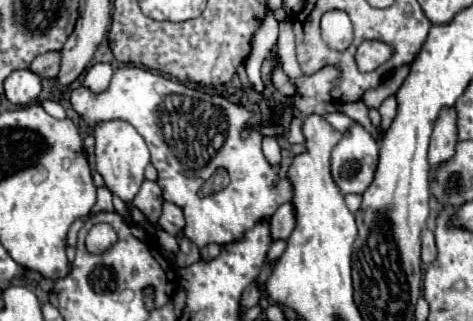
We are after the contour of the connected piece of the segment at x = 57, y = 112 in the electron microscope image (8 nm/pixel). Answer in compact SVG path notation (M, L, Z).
M46 100L42 102L42 106L48 114L57 119L65 119L67 117L66 110L58 102Z

